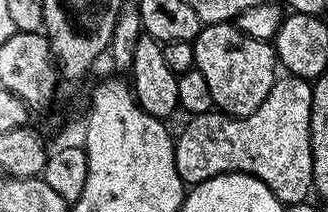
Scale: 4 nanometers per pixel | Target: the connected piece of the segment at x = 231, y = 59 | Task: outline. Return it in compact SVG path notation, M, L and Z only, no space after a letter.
M233 22L203 26L192 43L194 68L204 74L217 111L227 116L247 116L260 106L260 102L264 102L264 98L268 98L268 90L272 90L276 79L273 43L249 37Z

